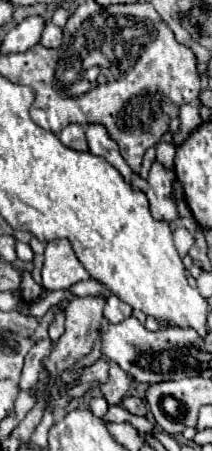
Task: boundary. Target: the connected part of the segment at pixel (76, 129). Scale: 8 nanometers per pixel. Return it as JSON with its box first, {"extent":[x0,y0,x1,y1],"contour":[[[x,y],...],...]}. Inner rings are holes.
{"extent":[58,124,88,152],"contour":[[[68,124],[60,134],[58,134],[60,142],[72,150],[80,150],[86,152],[88,144],[86,144],[86,134],[84,128],[80,124]]]}

